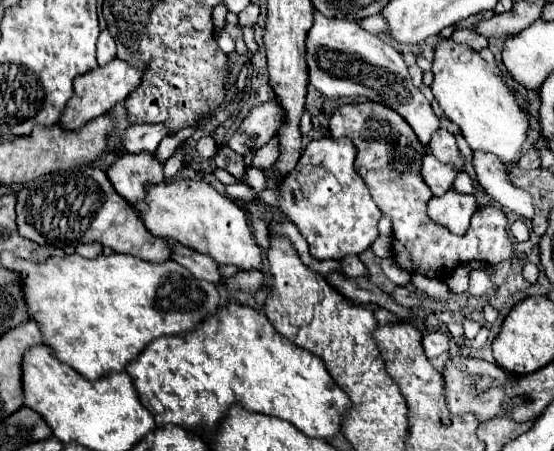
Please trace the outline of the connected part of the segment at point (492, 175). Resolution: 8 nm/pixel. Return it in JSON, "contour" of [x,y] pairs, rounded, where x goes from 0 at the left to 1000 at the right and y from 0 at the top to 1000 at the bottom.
{"contour":[[[852,337],[852,368],[863,404],[895,448],[928,466],[942,483],[960,488],[964,452],[957,430],[921,408],[913,368],[899,355],[899,346],[884,346],[884,337]]]}

